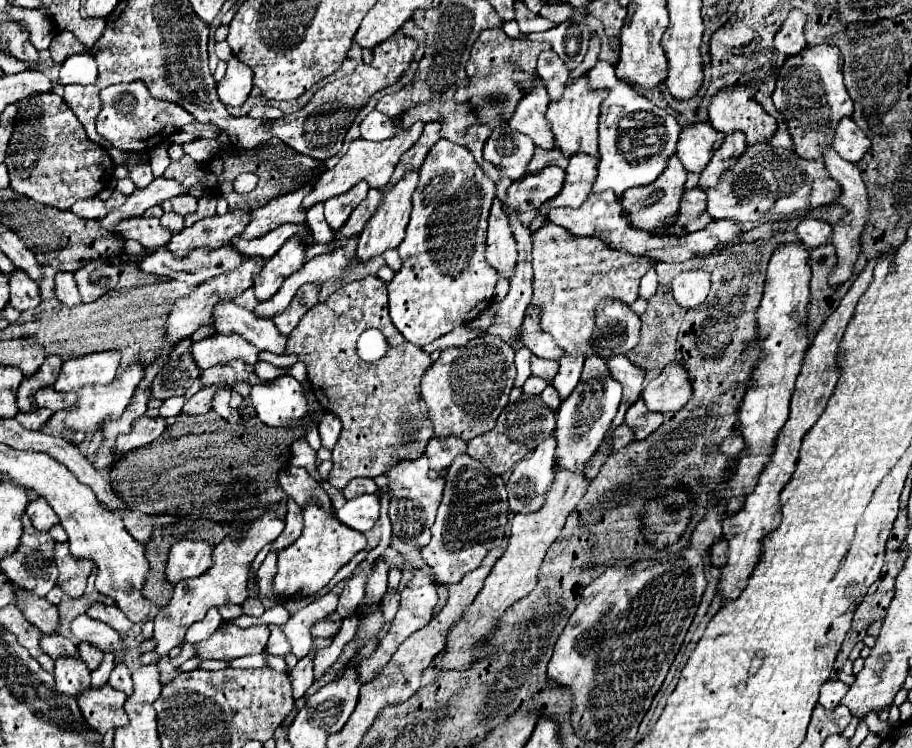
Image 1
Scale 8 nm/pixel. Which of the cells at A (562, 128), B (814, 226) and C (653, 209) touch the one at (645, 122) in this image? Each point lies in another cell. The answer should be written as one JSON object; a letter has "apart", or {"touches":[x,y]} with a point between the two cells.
{"A":{"touches":[598,124]},"B":"apart","C":{"touches":[650,182]}}

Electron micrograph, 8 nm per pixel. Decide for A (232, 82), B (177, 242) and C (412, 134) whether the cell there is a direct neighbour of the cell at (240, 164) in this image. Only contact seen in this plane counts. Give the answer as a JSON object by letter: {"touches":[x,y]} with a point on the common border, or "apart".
{"A":"apart","B":{"touches":[243,209]},"C":{"touches":[319,177]}}

